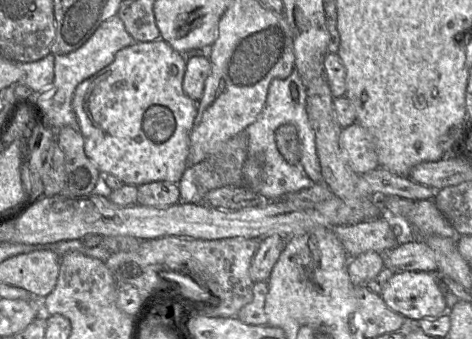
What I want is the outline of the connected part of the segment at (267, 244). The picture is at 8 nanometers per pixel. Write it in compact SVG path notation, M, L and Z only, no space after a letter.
M277 234L261 239L249 269L249 275L253 283L267 282L284 249L285 242L286 240Z

